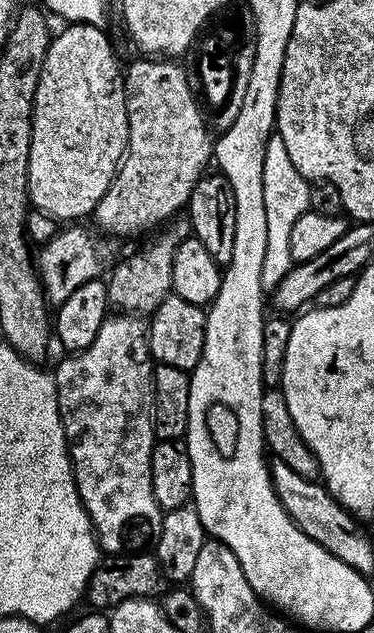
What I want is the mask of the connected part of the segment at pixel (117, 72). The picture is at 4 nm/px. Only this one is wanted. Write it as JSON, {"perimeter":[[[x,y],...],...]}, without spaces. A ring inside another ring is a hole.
{"perimeter":[[[71,23],[63,26],[61,33],[53,36],[50,47],[46,51],[46,59],[42,63],[42,71],[38,79],[38,91],[34,95],[34,111],[32,112],[32,138],[30,139],[30,183],[28,184],[28,199],[33,210],[45,213],[56,218],[60,223],[76,223],[87,215],[95,214],[96,204],[106,195],[110,183],[116,178],[116,171],[120,162],[124,160],[124,150],[128,147],[128,103],[124,78],[122,76],[122,65],[116,62],[116,53],[112,50],[112,41],[107,37],[104,29],[93,25],[73,25]]]}

